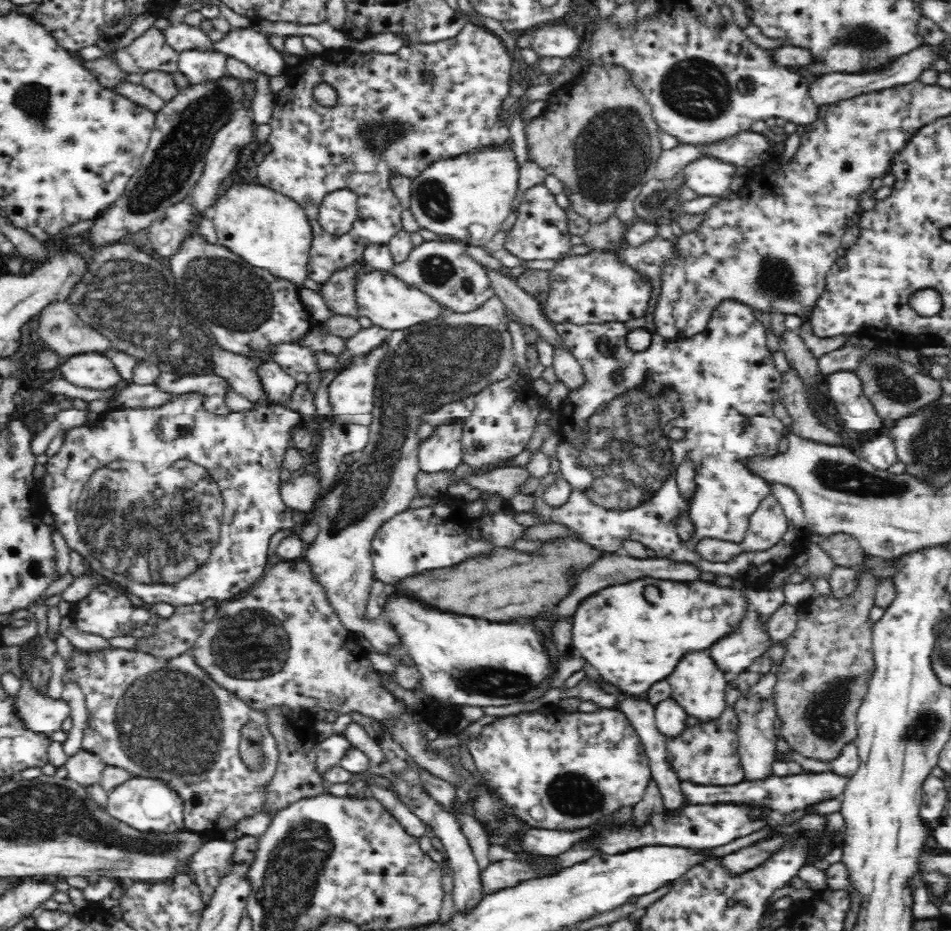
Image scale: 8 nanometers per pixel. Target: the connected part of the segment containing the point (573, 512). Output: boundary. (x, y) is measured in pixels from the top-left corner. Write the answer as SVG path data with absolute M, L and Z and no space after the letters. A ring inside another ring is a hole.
M656 234L635 245L622 239L614 250L617 261L622 266L639 274L649 284L651 297L646 310L638 318L630 318L626 322L576 323L564 320L555 324L558 332L564 336L571 354L584 367L587 384L581 390L570 391L558 411L560 443L557 450L560 464L553 477L546 473L541 479L540 486L533 493L536 499L534 509L550 517L546 522L568 526L574 530L575 538L584 540L596 550L616 552L626 542L642 542L658 558L667 558L674 564L691 563L700 573L710 572L714 576L737 578L747 588L762 590L762 582L770 580L770 574L796 560L805 552L808 540L815 538L807 525L799 498L789 486L768 486L744 468L746 456L778 454L778 442L783 438L783 422L780 417L776 417L774 410L779 402L783 374L776 369L774 358L767 348L766 329L758 320L759 316L749 306L744 307L737 302L722 302L710 318L708 329L694 338L670 341L656 334L654 318L650 312L659 291L659 264L669 254L670 243ZM638 330L646 331L650 337L644 350L635 350L629 342L629 335ZM614 367L626 367L625 384L616 386L610 381L609 372ZM673 426L686 430L686 438L682 442L669 437ZM686 454L695 463L695 487L690 496L682 493L675 479L676 469ZM551 480L564 480L572 488L567 502L561 506L552 506L544 498ZM768 493L776 495L788 521L786 532L778 543L766 550L744 550L728 563L708 562L698 553L695 546L704 538L728 540L736 544L744 542L750 528L751 514ZM684 518L695 530L686 542L676 533L680 520Z

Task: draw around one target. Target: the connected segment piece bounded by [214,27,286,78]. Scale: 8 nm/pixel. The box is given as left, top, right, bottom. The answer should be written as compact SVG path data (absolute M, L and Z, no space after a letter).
M231 27L224 38L214 42L214 48L227 57L246 62L249 67L270 78L284 74L286 64L280 52L270 45L266 35L252 27Z

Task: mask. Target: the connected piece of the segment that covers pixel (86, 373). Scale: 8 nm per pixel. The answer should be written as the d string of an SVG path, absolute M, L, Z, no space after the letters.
M96 352L65 358L60 370L70 383L90 389L110 389L123 379L114 360Z

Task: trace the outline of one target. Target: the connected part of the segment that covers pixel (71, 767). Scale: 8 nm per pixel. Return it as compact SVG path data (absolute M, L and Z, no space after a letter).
M82 748L63 765L66 767L67 776L70 779L88 786L99 781L107 764L97 754Z

